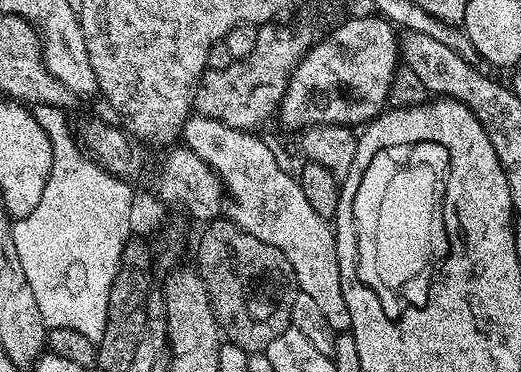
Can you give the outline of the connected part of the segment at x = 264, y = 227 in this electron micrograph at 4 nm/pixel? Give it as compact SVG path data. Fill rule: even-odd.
M197 114L187 119L180 133L185 147L192 149L222 180L229 200L229 219L248 234L260 238L260 242L276 246L292 262L297 287L316 301L328 326L332 326L335 334L349 333L350 304L344 302L344 290L340 286L340 262L331 221L320 218L312 210L297 179L278 168L273 150L254 135L258 134L229 128L218 120Z

